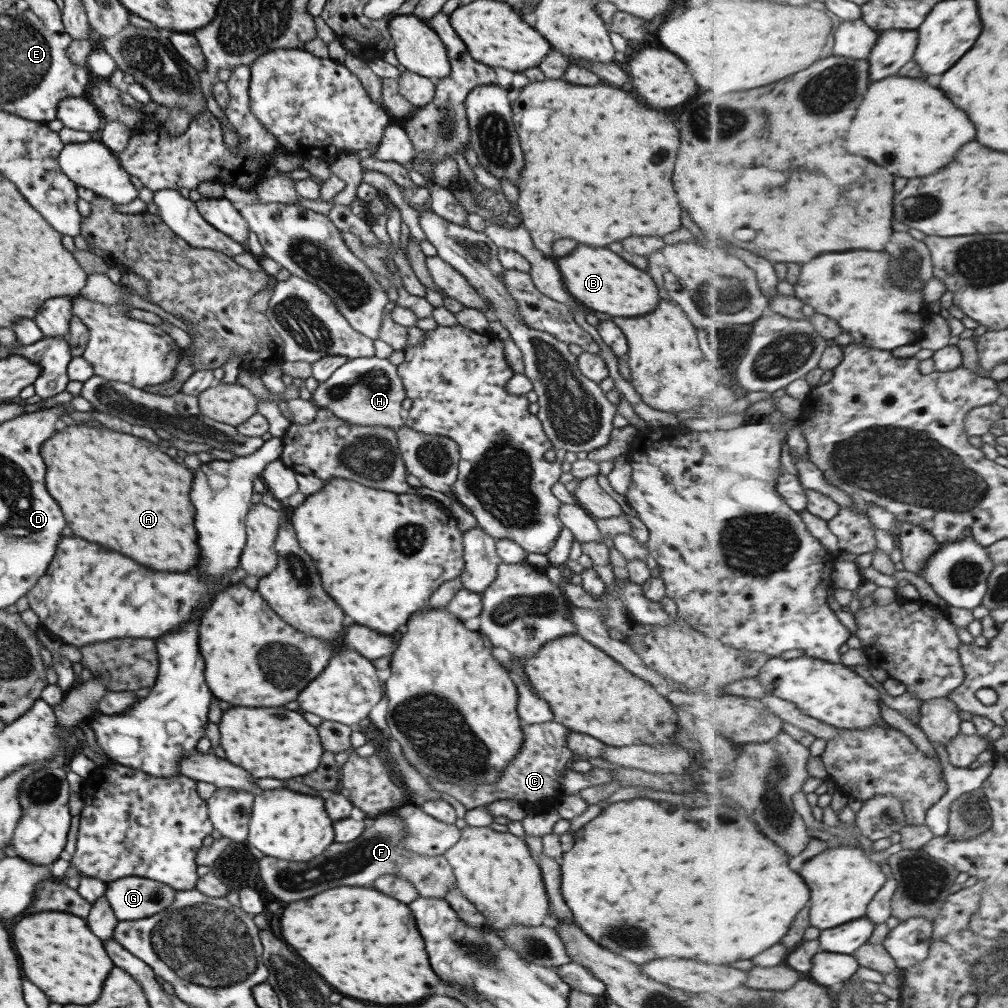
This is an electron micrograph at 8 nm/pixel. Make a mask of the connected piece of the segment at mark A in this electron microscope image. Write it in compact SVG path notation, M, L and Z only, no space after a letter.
M69 425L62 428L62 431L55 430L54 433L45 439L40 444L40 455L42 461L45 462L45 488L47 492L53 496L53 500L59 504L63 516L65 516L65 522L69 526L69 530L73 532L73 536L77 538L83 538L83 540L89 540L89 542L95 542L95 544L103 544L115 552L121 552L125 556L129 556L131 560L135 560L137 564L143 564L147 568L153 568L153 570L165 570L165 572L183 572L185 570L191 570L197 562L197 544L195 544L195 530L193 530L193 506L187 498L187 492L189 492L189 484L191 484L191 472L181 468L179 464L175 464L167 454L159 452L155 444L147 442L147 440L141 440L141 438L135 438L131 434L121 434L121 432L113 432L113 430L107 430L107 427L93 427L87 425Z

